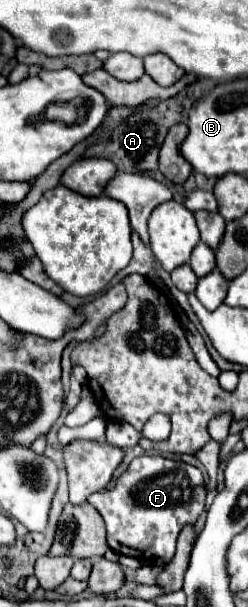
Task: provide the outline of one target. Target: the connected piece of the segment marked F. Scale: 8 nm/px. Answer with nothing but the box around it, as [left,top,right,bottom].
[88,456,206,564]

